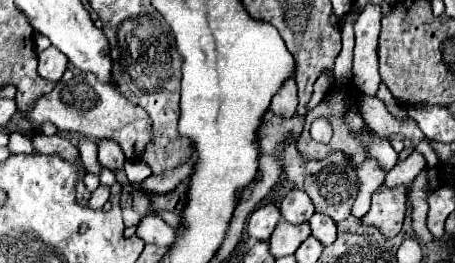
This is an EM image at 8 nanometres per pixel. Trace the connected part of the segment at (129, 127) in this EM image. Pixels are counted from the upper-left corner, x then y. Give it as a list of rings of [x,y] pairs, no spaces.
[[[79,73],[67,83],[57,83],[51,93],[45,93],[29,111],[21,113],[29,123],[53,123],[59,131],[73,131],[87,139],[113,139],[121,145],[127,159],[137,159],[149,143],[153,143],[151,119],[139,107],[129,103],[113,85],[99,83],[91,73]]]

